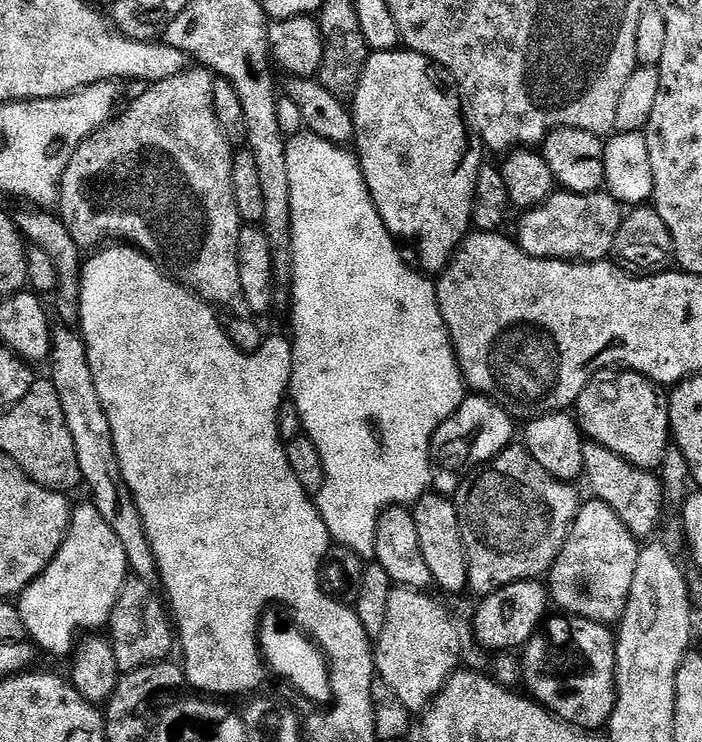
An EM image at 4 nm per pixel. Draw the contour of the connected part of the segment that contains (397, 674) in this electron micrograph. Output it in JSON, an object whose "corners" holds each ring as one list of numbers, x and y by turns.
{"corners":[[399,586,393,587,390,594,390,607,386,614,386,630,382,630,382,634,375,641,374,655,376,658,376,671,379,679,386,682,386,686,390,686,390,690,394,690,394,694,398,694,398,698,402,698,402,702,407,706,413,714,420,714,427,709,428,705,432,703,434,697,444,689,444,685,448,683,448,679,452,677,453,672,457,671,460,660,460,632,456,629,456,624,452,621,452,616,435,600,434,597,428,596,427,591,418,588,401,588]]}

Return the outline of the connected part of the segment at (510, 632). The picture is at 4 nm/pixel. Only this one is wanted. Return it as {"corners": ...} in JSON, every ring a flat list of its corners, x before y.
{"corners":[[539,579,519,580,483,597,476,608,472,628,488,648,504,654,507,648,523,649,529,638,539,632,550,612,550,593]]}

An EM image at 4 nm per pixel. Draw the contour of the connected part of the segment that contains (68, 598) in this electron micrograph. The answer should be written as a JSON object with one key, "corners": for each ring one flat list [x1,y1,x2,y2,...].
{"corners":[[90,502,77,503,72,509,72,521,58,554,54,554,50,566,46,566,44,573,38,579,32,580,30,586,26,586,18,597,22,622,28,631,27,639,41,653,71,657,81,634,95,633,111,620,118,594,129,579,126,550,122,550,122,542,118,542,114,530,110,530,110,525,106,523,106,518,102,518,102,514,98,514,98,510]]}

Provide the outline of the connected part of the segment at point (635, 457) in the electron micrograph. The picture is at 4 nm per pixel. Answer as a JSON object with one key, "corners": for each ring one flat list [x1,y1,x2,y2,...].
{"corners":[[597,372,576,399,574,419,591,443,601,444,634,466,656,470,664,463,664,455,670,447,668,398,654,381,641,372]]}

